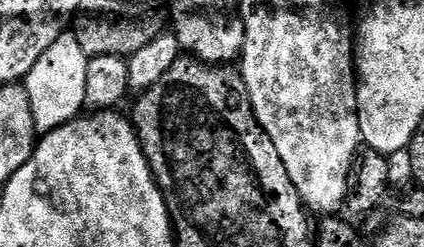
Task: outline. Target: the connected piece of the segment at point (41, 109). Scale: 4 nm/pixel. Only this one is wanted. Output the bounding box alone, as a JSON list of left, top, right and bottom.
[22,31,89,134]

